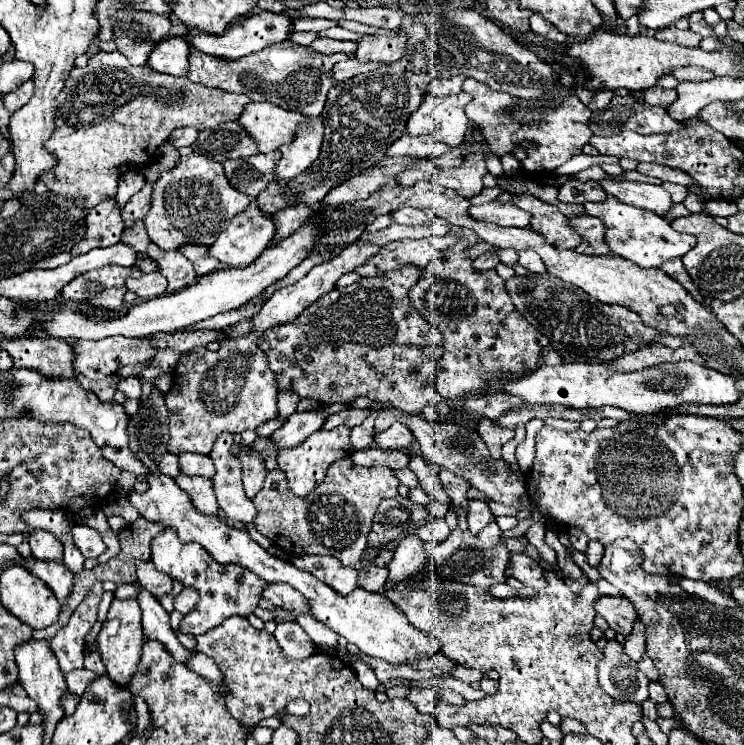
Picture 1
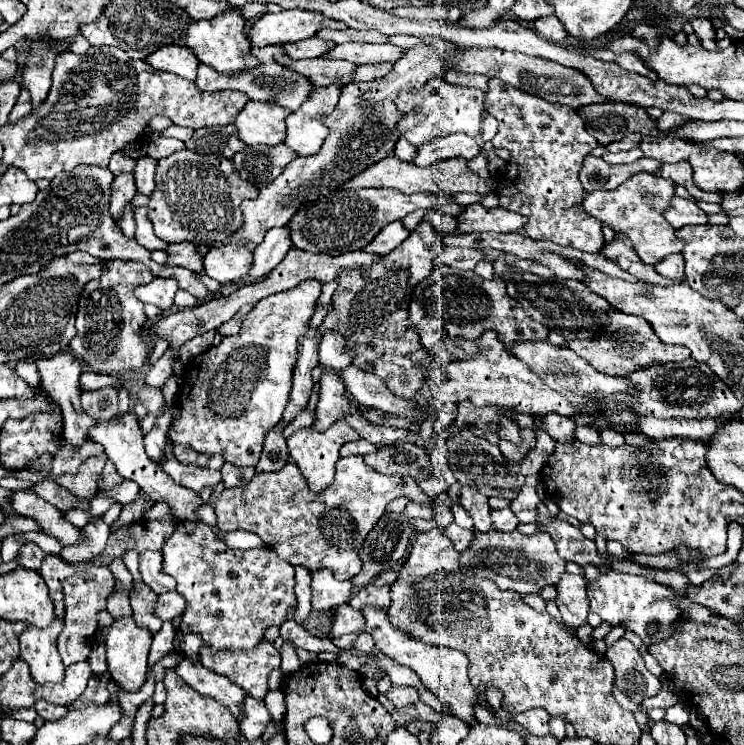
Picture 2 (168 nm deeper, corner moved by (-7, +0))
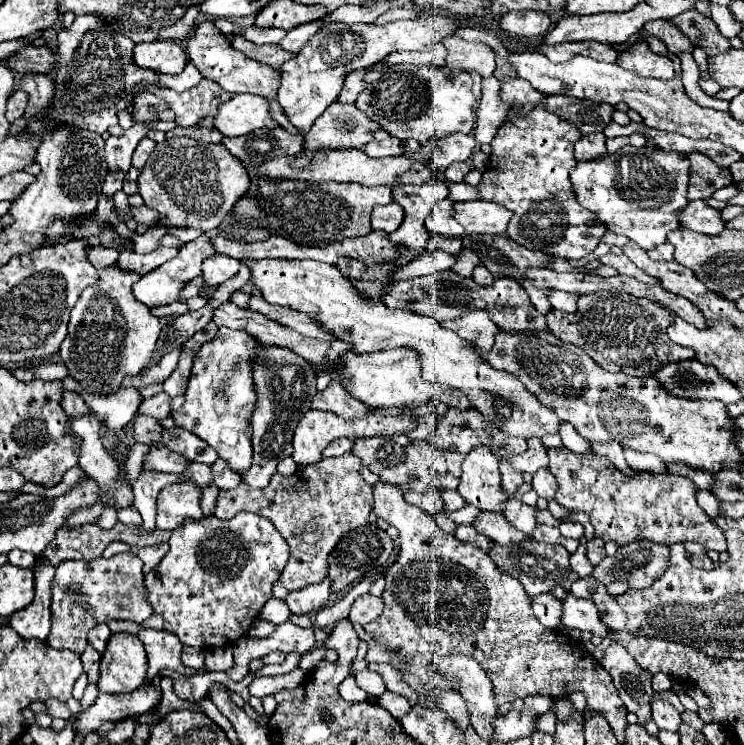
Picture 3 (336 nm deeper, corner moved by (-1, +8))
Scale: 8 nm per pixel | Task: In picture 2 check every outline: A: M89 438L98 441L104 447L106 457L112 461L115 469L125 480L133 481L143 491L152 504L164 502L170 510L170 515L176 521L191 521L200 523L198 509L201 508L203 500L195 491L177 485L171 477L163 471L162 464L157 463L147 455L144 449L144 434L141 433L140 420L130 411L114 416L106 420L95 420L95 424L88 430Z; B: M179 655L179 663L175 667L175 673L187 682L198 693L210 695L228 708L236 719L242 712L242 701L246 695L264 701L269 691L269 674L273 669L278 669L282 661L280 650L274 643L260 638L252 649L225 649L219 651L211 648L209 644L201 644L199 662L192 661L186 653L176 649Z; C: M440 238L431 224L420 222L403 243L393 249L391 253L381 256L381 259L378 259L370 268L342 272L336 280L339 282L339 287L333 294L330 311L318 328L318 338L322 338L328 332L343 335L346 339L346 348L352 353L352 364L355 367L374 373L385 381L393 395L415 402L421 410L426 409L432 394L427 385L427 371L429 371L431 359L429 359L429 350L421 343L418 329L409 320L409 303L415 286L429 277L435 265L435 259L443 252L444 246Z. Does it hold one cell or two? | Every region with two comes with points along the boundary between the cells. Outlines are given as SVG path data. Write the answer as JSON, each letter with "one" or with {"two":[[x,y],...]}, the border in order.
{"A":"one","B":{"two":[[199,662],[226,676],[246,694]]},"C":"one"}

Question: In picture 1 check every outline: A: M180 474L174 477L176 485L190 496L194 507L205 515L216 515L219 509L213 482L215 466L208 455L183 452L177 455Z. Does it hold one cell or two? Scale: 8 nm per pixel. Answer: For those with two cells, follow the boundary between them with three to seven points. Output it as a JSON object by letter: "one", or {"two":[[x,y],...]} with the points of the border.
{"A":{"two":[[181,472],[196,475],[210,478]]}}

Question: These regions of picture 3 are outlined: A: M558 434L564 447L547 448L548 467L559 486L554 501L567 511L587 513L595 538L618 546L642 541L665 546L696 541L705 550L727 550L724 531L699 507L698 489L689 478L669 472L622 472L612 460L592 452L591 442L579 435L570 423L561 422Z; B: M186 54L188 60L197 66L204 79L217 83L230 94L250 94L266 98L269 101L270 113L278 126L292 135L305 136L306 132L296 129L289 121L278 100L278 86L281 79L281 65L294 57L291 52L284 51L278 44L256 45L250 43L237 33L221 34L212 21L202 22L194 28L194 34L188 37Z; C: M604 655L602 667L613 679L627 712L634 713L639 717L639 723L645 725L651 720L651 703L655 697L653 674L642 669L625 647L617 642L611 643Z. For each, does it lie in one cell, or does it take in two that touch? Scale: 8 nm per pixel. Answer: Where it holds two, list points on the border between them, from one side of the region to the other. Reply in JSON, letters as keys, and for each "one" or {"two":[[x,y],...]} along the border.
{"A":{"two":[[564,445],[574,452],[591,452]]},"B":{"two":[[226,35],[228,42],[235,49],[250,58],[272,66],[279,72]]},"C":"one"}

